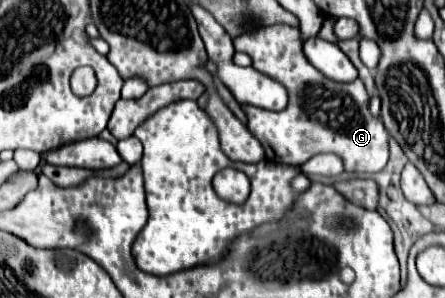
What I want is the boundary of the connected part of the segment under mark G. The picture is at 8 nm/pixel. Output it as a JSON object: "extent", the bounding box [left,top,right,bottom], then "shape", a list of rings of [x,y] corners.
{"extent":[233,24,389,174],"shape":[[[287,24],[265,26],[233,40],[237,52],[245,52],[253,60],[253,68],[269,78],[281,82],[289,92],[289,104],[283,112],[261,110],[255,106],[243,106],[247,114],[247,128],[263,144],[267,158],[271,150],[275,158],[289,166],[303,166],[311,156],[331,152],[343,158],[347,172],[375,174],[383,170],[389,160],[389,134],[383,128],[381,116],[369,112],[369,94],[363,82],[357,78],[351,84],[339,84],[327,80],[305,58],[299,38],[299,30]]]}

